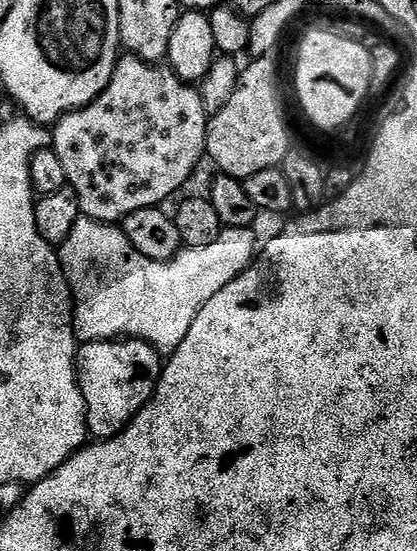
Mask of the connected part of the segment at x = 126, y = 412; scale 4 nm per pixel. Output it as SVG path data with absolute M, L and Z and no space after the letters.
M95 340L89 344L80 344L76 353L76 380L86 398L86 418L89 433L97 441L109 440L117 436L123 428L131 424L134 417L143 410L149 398L156 393L156 384L160 381L162 356L145 340Z

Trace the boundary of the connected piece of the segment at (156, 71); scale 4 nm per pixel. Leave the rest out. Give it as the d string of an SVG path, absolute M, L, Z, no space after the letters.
M124 54L117 60L114 74L106 86L106 90L102 90L102 94L97 100L90 102L85 108L79 108L77 112L68 112L56 121L51 129L52 149L56 151L63 168L66 169L68 187L76 191L83 215L103 224L119 225L130 214L134 214L134 210L161 207L165 203L163 200L170 199L195 174L200 159L203 161L208 151L208 121L210 119L210 108L204 105L204 100L200 97L198 89L199 87L187 84L185 80L178 78L178 74L167 66L153 66L144 60L139 60L136 56Z

